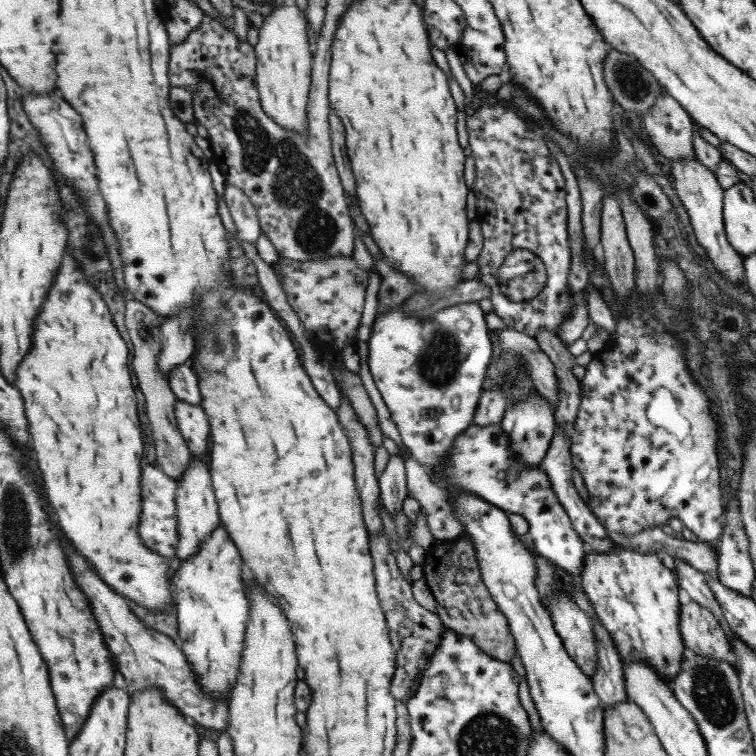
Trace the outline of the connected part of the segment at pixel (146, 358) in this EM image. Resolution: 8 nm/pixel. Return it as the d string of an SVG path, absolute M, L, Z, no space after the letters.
M132 293L125 299L125 325L129 329L135 352L135 375L140 383L139 387L144 392L147 399L147 412L154 432L156 444L157 464L173 479L181 479L187 467L191 465L193 453L183 433L180 431L177 418L176 406L178 396L173 392L168 380L159 371L159 354L163 350L162 324L165 320L161 319L159 313L153 311L151 307L134 299Z

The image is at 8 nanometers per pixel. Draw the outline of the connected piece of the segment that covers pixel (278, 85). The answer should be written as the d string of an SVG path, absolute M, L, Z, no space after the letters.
M293 1L283 3L263 20L259 41L255 45L263 109L279 126L300 134L309 132L310 92L313 87L314 53L311 52L307 19L308 15Z

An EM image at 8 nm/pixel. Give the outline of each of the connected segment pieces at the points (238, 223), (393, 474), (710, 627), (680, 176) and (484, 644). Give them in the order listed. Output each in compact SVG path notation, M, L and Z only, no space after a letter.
M225 184L225 202L238 232L238 238L256 245L261 236L262 226L251 198L237 186Z
M391 455L387 468L380 478L382 500L391 516L402 511L403 500L408 496L406 461L401 455Z
M682 589L678 590L677 597L678 629L685 649L700 656L707 656L708 660L732 664L733 657L725 633L712 613L690 600Z
M693 156L691 159L677 159L671 161L670 168L666 170L673 177L672 185L692 226L697 243L704 249L707 259L719 270L719 275L727 279L727 283L743 283L743 259L739 258L727 243L722 222L722 188L712 174L703 164Z
M469 532L449 544L436 540L434 545L429 546L422 575L438 604L436 614L445 627L467 635L488 656L496 660L508 663L513 660L518 653L518 642L506 614L498 608L497 602L487 589L482 565L479 564L479 556L475 550L475 540L471 540Z

